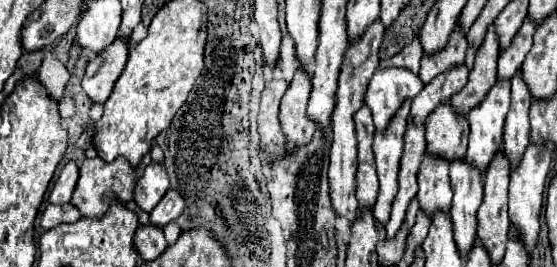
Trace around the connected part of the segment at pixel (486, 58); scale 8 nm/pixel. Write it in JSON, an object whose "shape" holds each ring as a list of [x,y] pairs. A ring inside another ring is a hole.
{"shape":[[[491,26],[485,36],[483,46],[477,52],[475,68],[469,74],[467,86],[451,98],[451,108],[457,114],[471,112],[471,108],[475,108],[475,104],[479,104],[479,100],[483,100],[483,96],[489,92],[489,88],[493,88],[493,84],[497,80],[497,58],[499,58],[499,42],[495,36],[495,28]]]}

